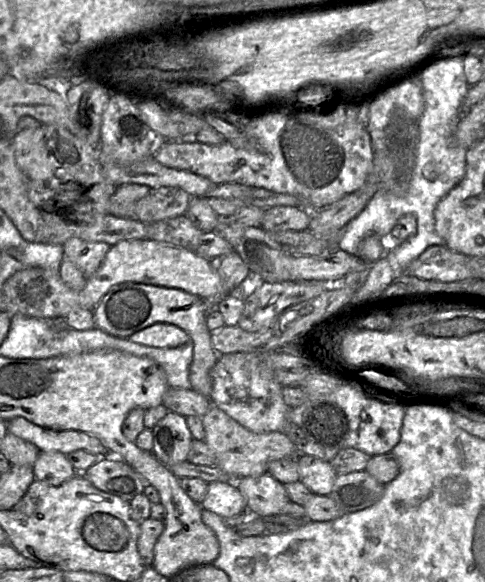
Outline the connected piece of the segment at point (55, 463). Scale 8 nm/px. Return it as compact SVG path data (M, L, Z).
M41 452L34 465L34 477L51 486L59 486L77 474L65 454Z

